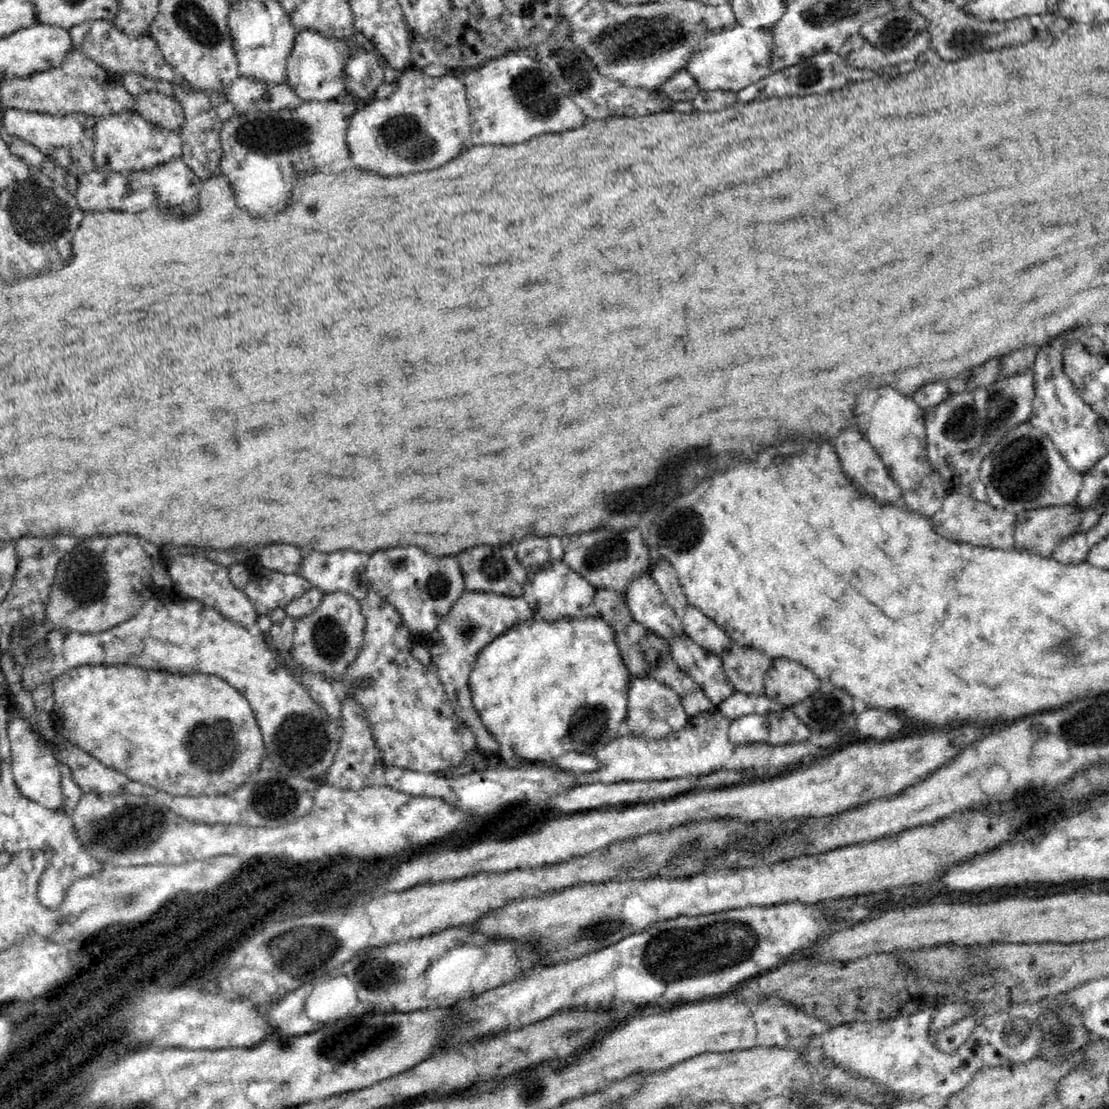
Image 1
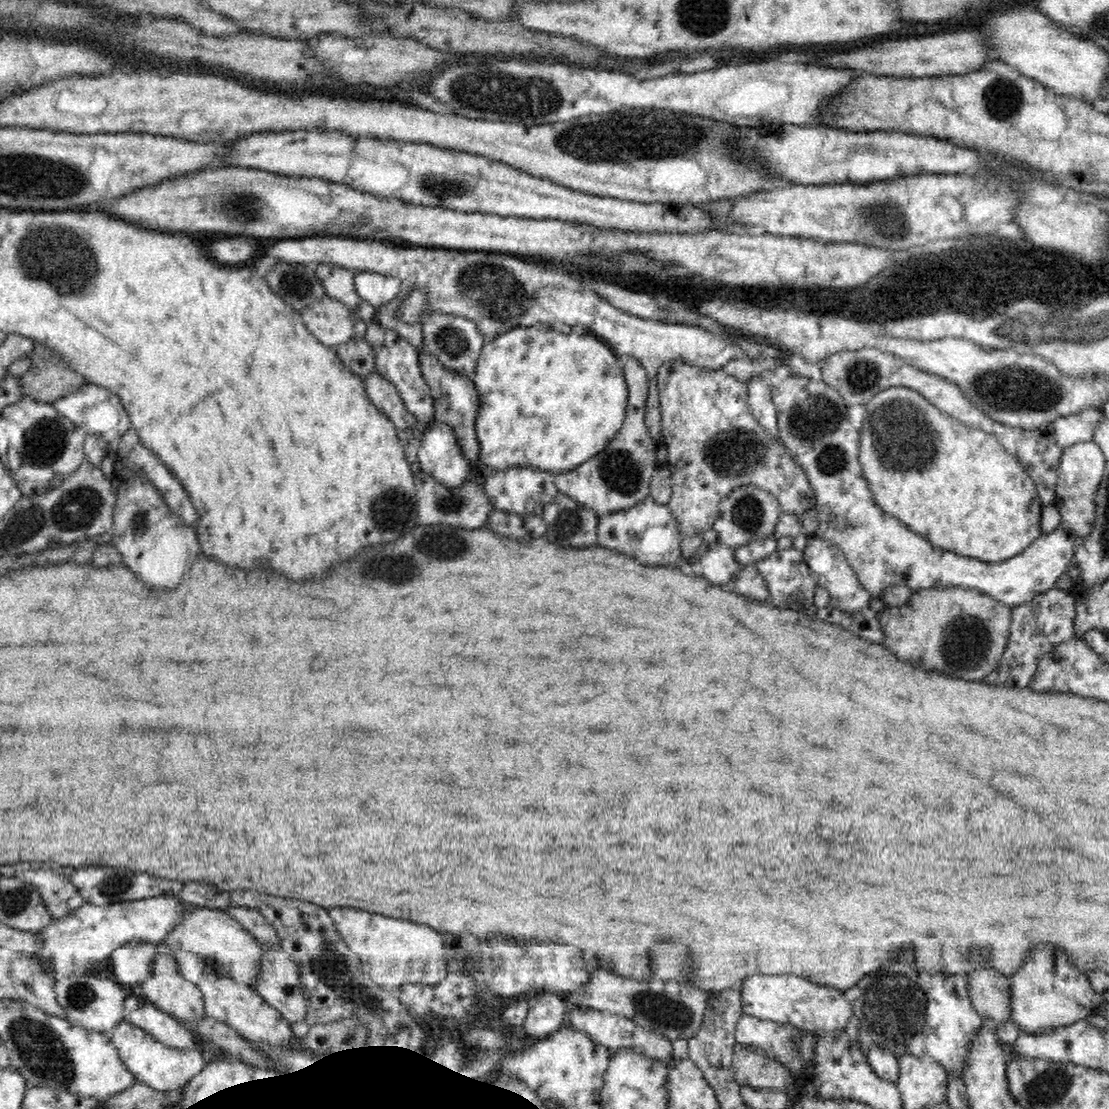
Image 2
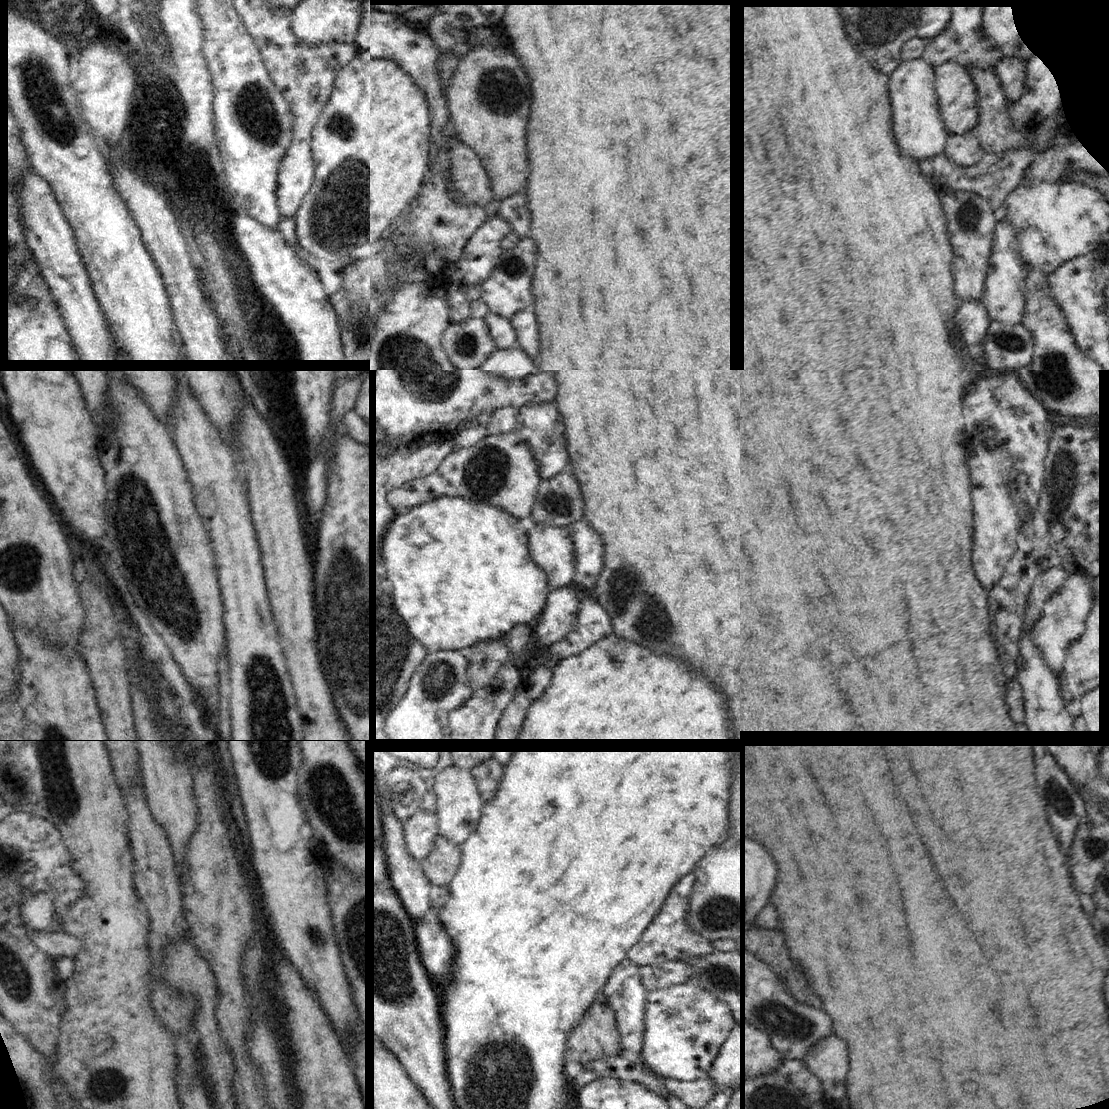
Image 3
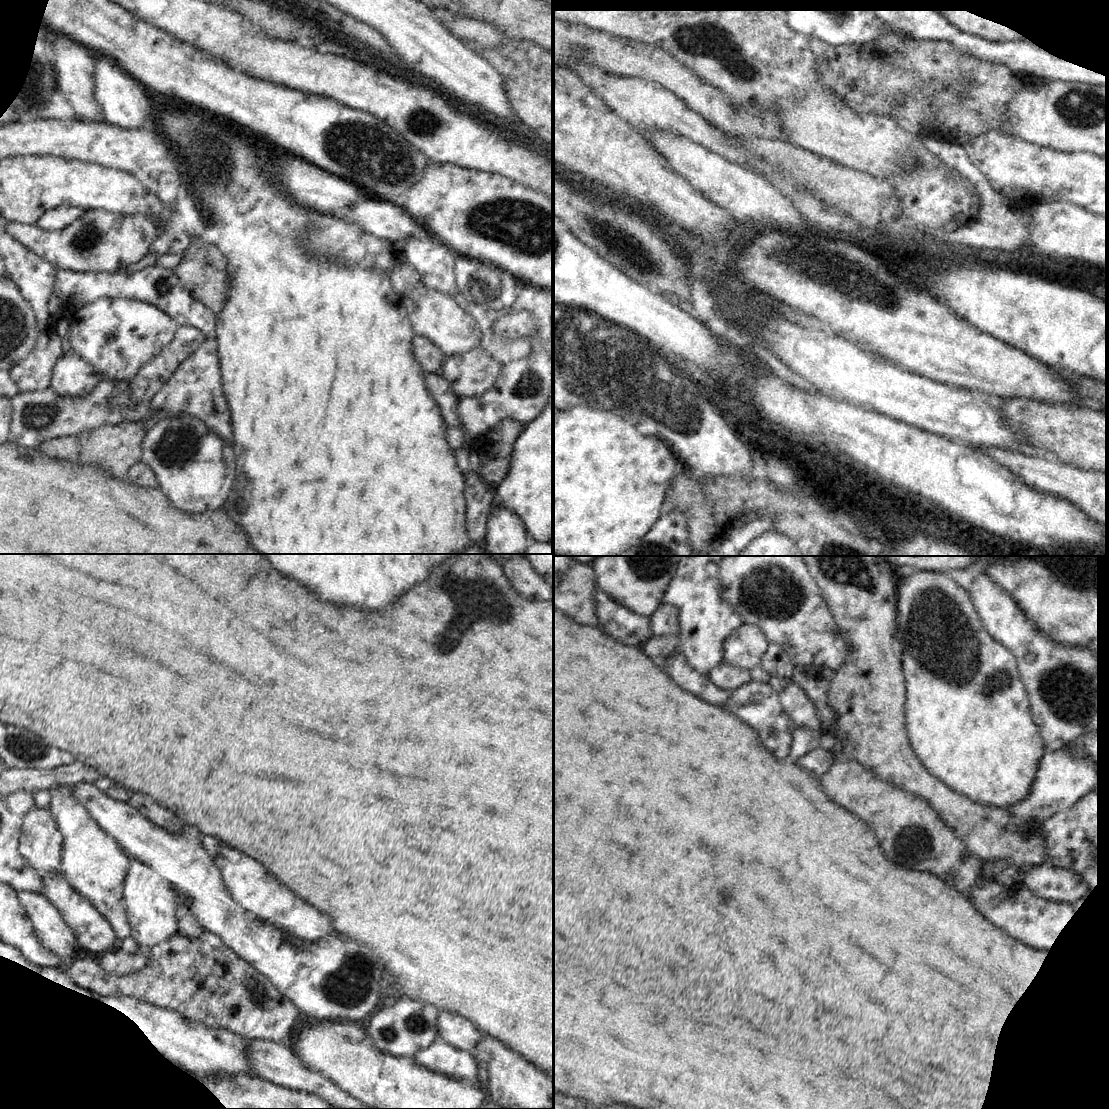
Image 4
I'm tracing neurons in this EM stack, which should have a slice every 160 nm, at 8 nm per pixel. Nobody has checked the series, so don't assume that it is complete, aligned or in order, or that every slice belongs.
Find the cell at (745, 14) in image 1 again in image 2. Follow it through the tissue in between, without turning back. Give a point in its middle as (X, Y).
(134, 962)

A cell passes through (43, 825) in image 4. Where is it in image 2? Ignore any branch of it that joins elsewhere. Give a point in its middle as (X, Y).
(165, 988)

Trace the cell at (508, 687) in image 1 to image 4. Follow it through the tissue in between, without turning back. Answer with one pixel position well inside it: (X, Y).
(586, 487)

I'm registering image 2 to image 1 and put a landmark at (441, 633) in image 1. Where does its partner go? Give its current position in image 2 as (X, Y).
(646, 474)

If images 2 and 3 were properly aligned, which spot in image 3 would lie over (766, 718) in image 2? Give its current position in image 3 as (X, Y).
(642, 247)

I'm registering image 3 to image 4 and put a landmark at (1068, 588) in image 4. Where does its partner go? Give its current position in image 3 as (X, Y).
(226, 139)

